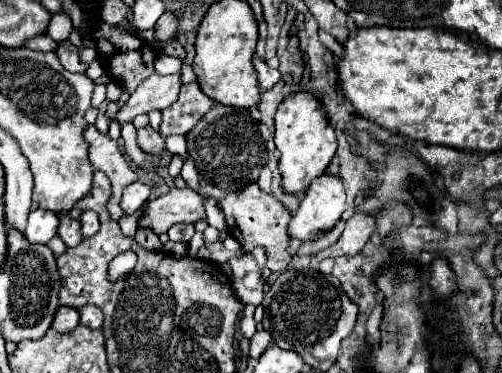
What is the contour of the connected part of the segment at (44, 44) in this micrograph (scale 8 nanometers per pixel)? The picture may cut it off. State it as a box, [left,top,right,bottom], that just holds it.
[26,36,60,52]

